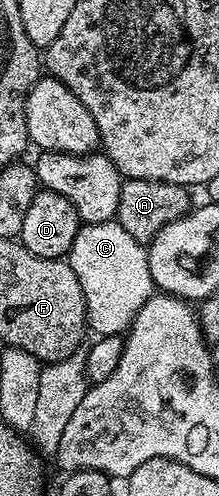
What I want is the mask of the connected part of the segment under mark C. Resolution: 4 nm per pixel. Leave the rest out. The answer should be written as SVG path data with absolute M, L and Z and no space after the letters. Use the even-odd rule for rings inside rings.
M118 221L81 225L78 236L66 256L86 300L86 323L97 335L123 335L138 316L142 304L154 293L150 276L150 260L145 243L134 240Z

